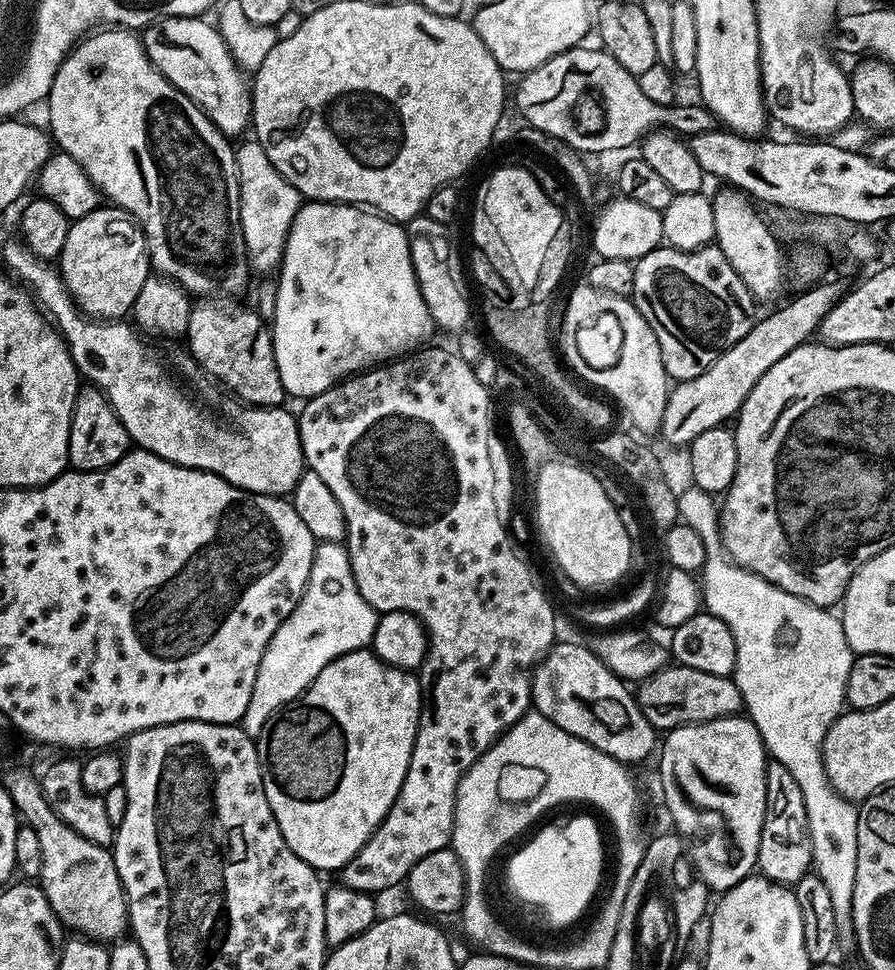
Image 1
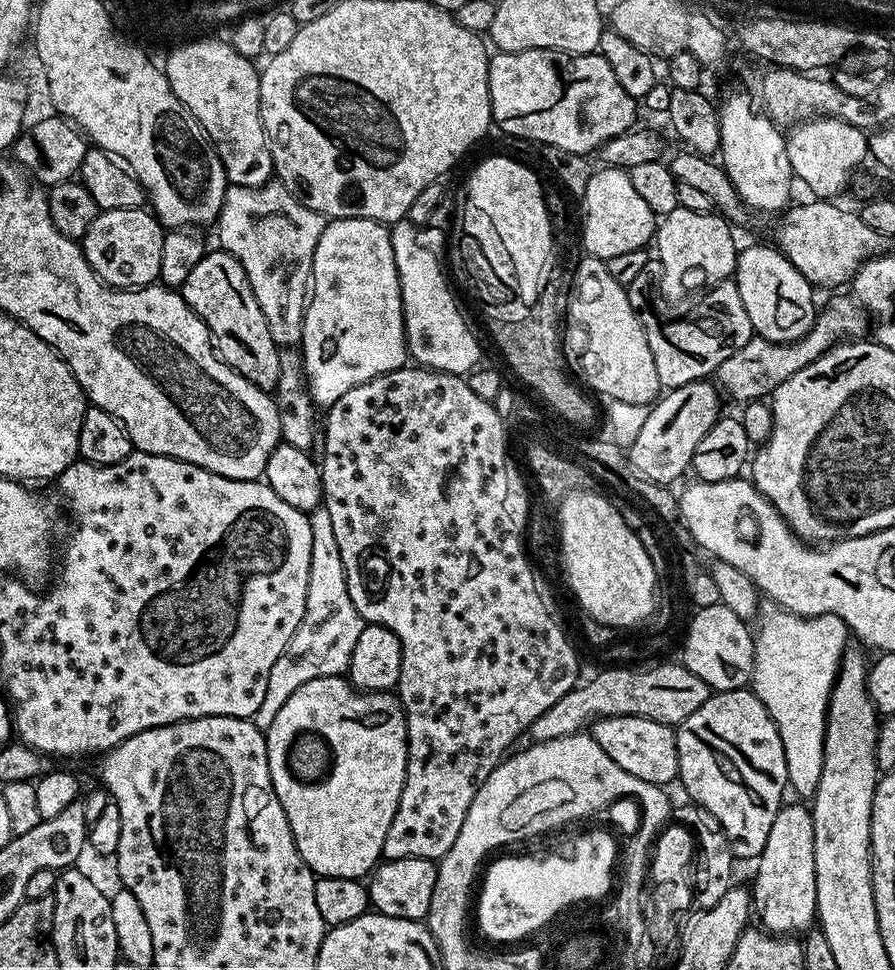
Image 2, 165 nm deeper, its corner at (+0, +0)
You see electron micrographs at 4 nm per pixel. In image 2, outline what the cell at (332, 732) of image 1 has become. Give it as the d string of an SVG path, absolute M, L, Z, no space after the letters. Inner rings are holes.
M343 675L314 678L314 682L306 682L306 686L298 686L298 690L294 690L294 694L290 694L290 698L286 698L282 710L278 710L274 722L270 722L270 726L266 729L264 741L268 751L272 793L278 798L278 802L282 802L282 810L290 822L290 830L298 854L302 854L302 858L317 877L337 876L351 880L367 877L381 859L386 842L386 830L390 830L390 822L394 822L394 814L398 810L398 802L402 798L406 778L408 717L404 715L404 707L400 704L399 699L392 692L362 692L358 688L353 688L352 681Z

